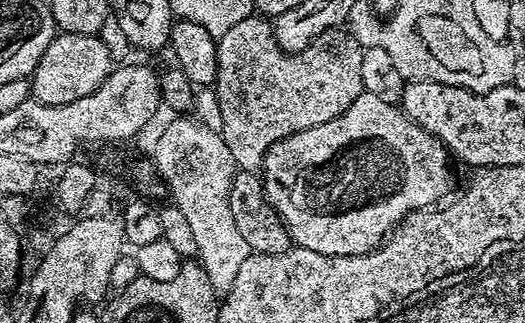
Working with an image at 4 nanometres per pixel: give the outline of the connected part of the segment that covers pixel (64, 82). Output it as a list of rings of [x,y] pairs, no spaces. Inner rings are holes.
[[[58,32],[48,50],[44,50],[44,58],[36,66],[32,77],[32,96],[42,104],[60,106],[68,102],[76,102],[76,98],[84,98],[92,94],[110,77],[116,61],[110,57],[110,48],[102,41],[101,35],[68,34]]]

